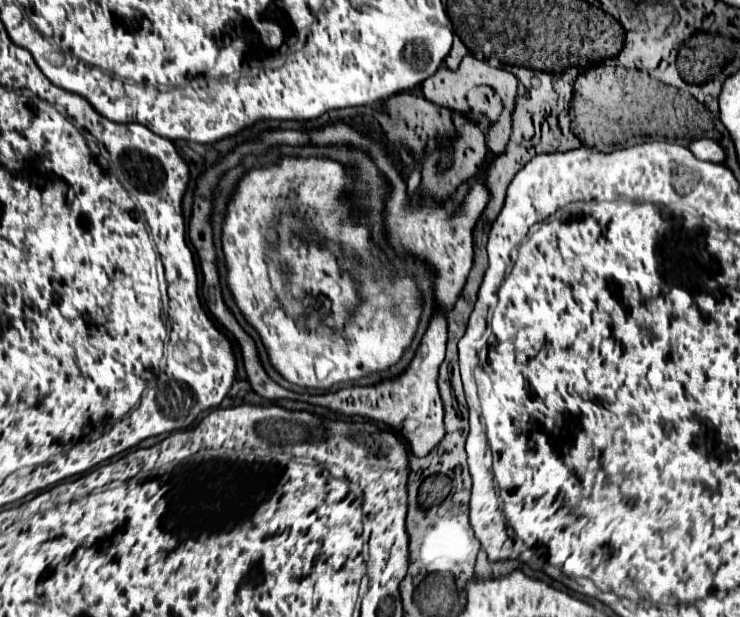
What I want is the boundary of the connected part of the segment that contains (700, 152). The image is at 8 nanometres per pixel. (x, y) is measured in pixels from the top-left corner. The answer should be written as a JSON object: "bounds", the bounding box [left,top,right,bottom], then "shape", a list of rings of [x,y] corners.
{"bounds":[688,139,724,163],"shape":[[[696,139],[688,145],[688,149],[702,161],[714,161],[714,163],[722,163],[724,161],[724,151],[718,143],[714,143],[712,139]]]}

